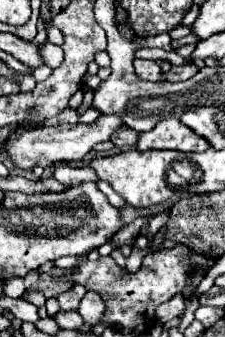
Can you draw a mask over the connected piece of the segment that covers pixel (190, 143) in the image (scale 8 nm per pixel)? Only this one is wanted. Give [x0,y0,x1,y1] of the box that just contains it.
[136,118,208,152]

